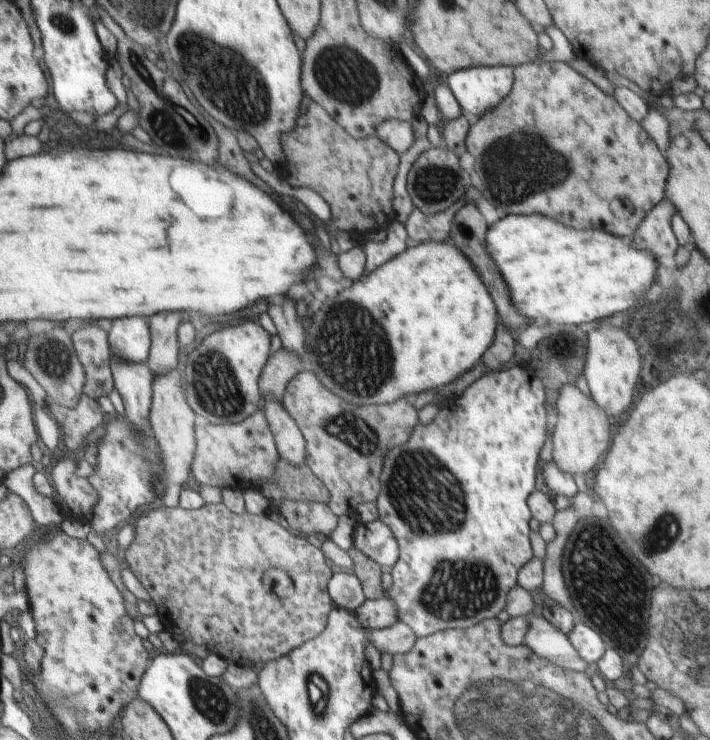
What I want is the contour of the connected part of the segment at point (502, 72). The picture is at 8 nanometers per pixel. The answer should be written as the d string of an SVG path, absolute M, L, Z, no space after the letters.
M495 65L469 67L444 78L461 111L480 116L501 103L514 86L514 68Z

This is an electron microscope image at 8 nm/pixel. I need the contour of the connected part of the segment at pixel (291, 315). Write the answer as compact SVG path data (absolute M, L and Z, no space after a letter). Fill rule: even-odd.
M283 302L281 306L269 306L267 314L271 318L277 336L281 340L282 348L293 354L303 355L305 346L303 346L303 328L297 320L297 310L293 308L297 304L291 302Z

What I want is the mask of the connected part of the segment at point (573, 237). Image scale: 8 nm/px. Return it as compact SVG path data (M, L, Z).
M506 214L486 230L486 249L509 288L509 300L515 306L515 312L523 314L530 323L542 317L549 325L564 324L570 329L581 322L611 318L613 312L627 312L645 296L655 274L655 258L649 250L627 247L621 237L611 236L601 229L573 230L540 214Z

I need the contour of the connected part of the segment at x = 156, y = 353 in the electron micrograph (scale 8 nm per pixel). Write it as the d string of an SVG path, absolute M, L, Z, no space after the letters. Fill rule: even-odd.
M165 312L159 316L152 316L150 324L153 344L147 364L154 376L163 376L173 372L177 366L179 314Z

